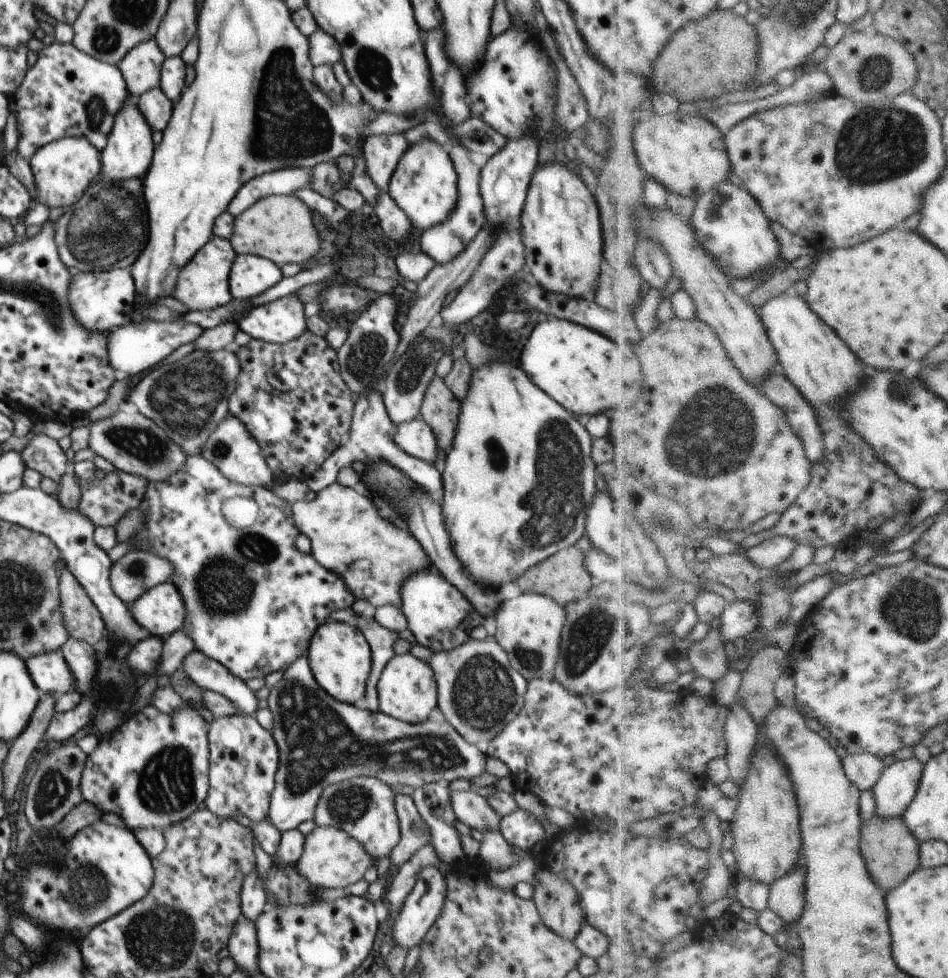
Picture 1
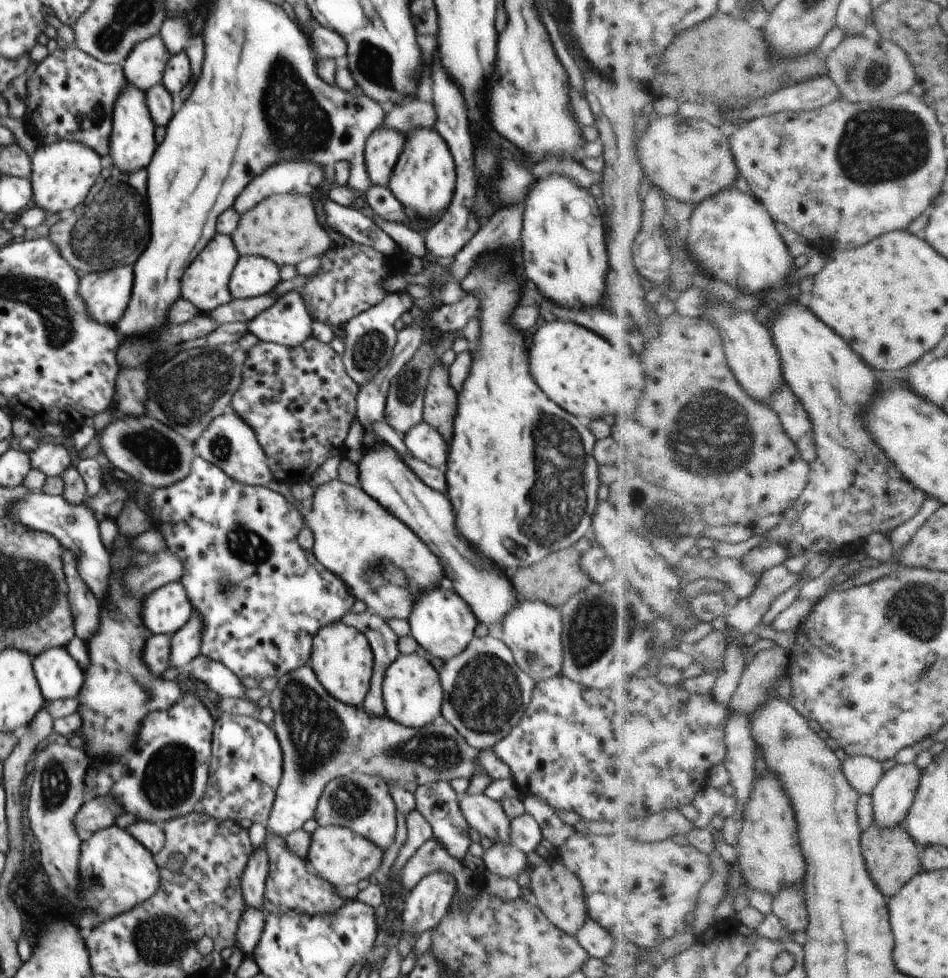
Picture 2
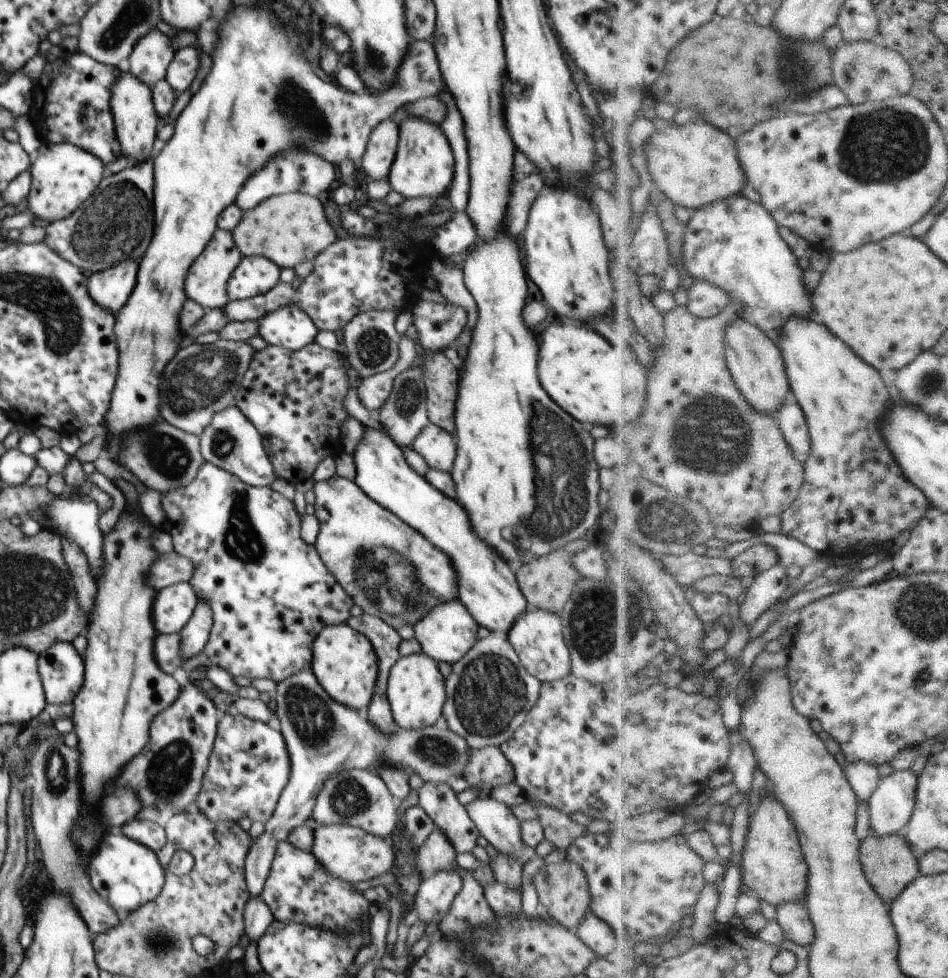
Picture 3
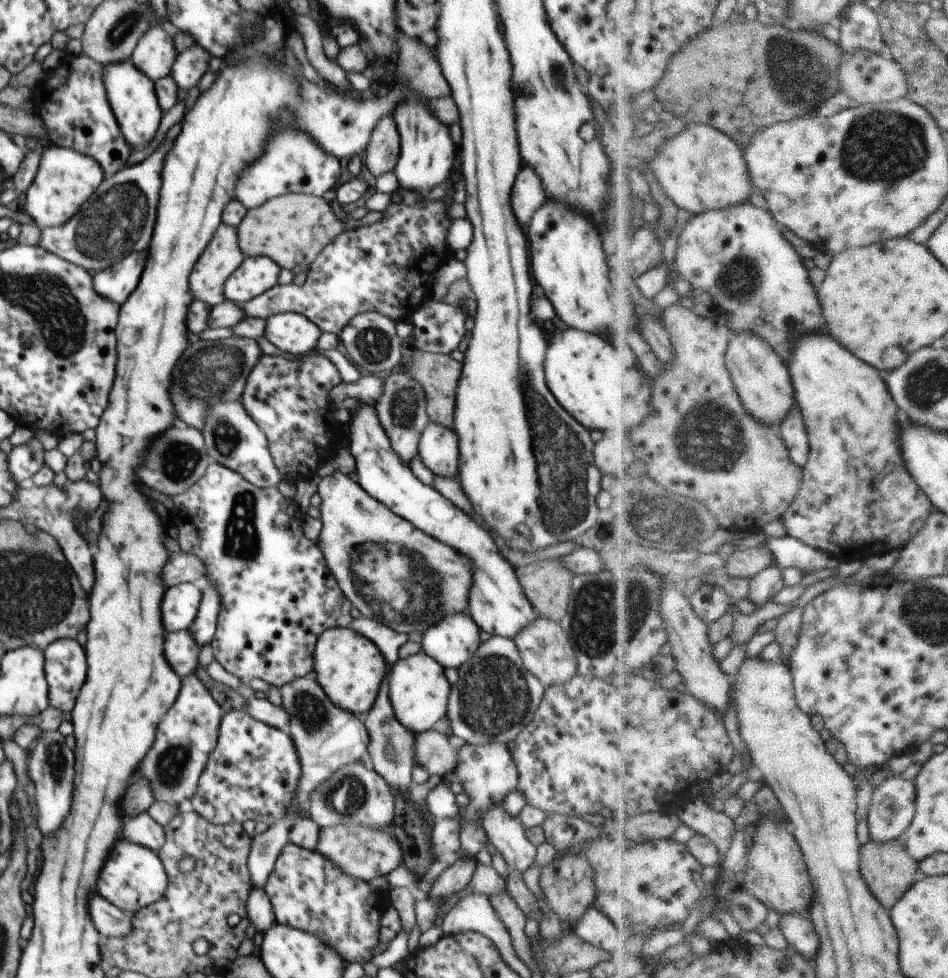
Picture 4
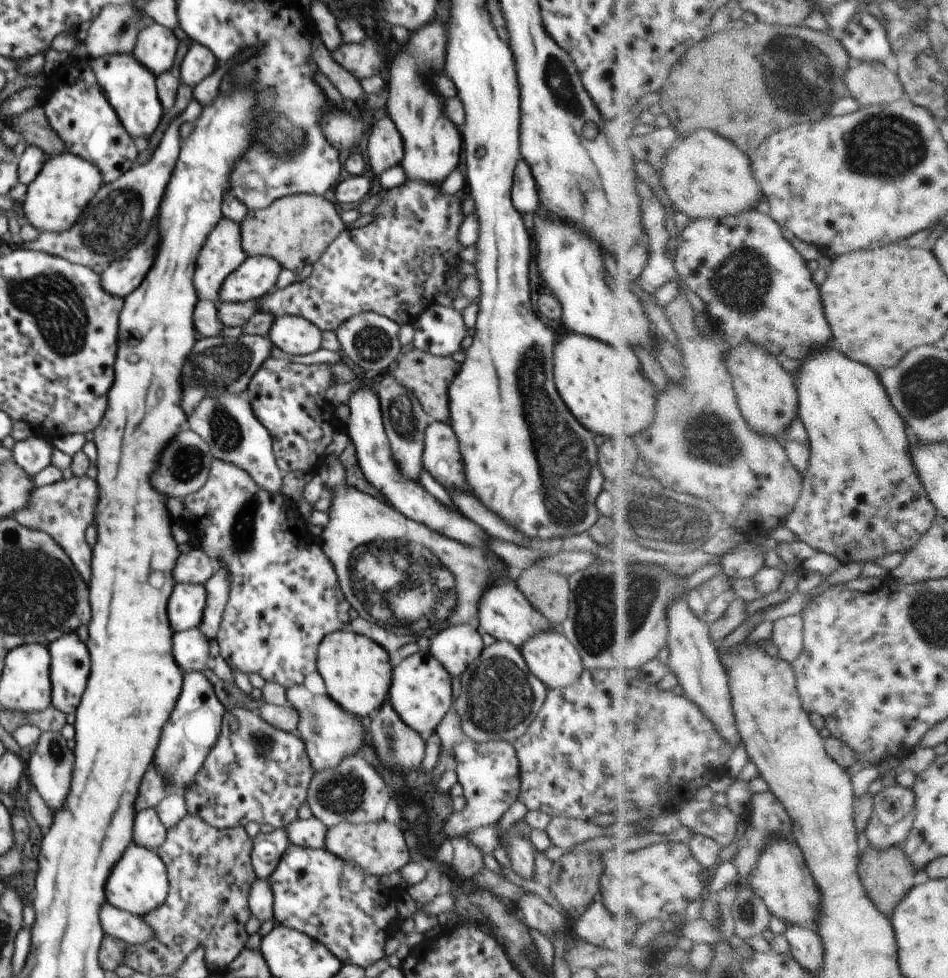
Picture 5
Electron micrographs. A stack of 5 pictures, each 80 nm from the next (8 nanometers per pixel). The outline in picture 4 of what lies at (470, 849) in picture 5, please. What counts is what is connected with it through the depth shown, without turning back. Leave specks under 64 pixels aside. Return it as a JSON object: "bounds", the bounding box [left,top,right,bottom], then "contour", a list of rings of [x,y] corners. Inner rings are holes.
{"bounds":[427,853,478,900],"contour":[[[460,853],[455,864],[446,868],[432,884],[427,898],[432,900],[448,899],[461,892],[470,883],[478,861],[474,857]]]}

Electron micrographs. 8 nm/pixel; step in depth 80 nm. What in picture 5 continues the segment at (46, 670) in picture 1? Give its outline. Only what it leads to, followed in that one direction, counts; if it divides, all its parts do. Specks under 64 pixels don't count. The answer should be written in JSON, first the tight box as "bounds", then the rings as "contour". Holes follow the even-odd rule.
{"bounds":[48,633,90,715],"contour":[[[74,633],[66,634],[48,646],[50,652],[50,682],[52,684],[51,706],[64,715],[76,712],[82,694],[86,690],[86,680],[90,676],[90,654],[88,646]]]}

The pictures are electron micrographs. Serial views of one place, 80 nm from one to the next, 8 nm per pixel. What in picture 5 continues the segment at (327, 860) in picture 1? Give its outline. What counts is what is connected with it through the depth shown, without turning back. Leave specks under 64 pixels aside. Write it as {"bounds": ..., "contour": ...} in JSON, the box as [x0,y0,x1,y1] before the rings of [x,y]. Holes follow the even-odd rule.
{"bounds":[323,820,410,877],"contour":[[[385,820],[358,825],[342,822],[328,827],[323,848],[368,876],[381,877],[399,872],[400,868],[410,863],[410,852],[408,852],[402,829],[399,825]]]}

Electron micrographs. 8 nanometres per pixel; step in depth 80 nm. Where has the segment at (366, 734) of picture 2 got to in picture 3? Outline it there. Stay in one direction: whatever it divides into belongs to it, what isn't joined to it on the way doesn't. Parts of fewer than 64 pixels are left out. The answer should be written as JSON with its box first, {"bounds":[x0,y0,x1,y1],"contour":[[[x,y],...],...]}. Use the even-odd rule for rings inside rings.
{"bounds":[245,670,470,897],"contour":[[[304,670],[302,672],[296,673],[295,675],[292,675],[291,677],[288,677],[287,679],[284,679],[282,682],[279,682],[277,684],[277,694],[275,696],[276,700],[276,714],[277,718],[281,722],[281,733],[284,737],[284,740],[286,741],[286,746],[289,752],[289,757],[291,760],[291,775],[289,776],[288,784],[284,787],[284,790],[282,791],[282,794],[280,795],[280,798],[277,802],[277,807],[275,808],[274,814],[272,815],[272,818],[268,820],[265,824],[265,831],[256,839],[252,841],[250,850],[248,851],[247,857],[245,858],[245,877],[247,882],[247,887],[249,888],[249,892],[251,896],[257,896],[260,897],[263,891],[263,886],[265,885],[266,879],[268,878],[269,872],[271,871],[271,866],[275,857],[275,852],[278,846],[278,843],[280,841],[286,841],[288,838],[288,835],[294,828],[297,826],[300,826],[302,823],[304,823],[305,820],[308,820],[313,814],[313,808],[318,796],[318,793],[320,792],[320,789],[322,788],[323,784],[335,774],[338,774],[339,772],[344,772],[347,770],[352,769],[360,769],[365,771],[370,771],[373,773],[377,773],[377,768],[380,765],[385,765],[388,763],[389,765],[396,765],[397,767],[402,767],[406,772],[407,775],[410,777],[412,773],[419,774],[424,782],[426,783],[446,783],[446,780],[450,778],[450,776],[454,776],[454,774],[461,774],[463,776],[463,768],[467,766],[467,762],[469,761],[468,756],[468,749],[470,749],[467,746],[467,742],[461,737],[458,736],[455,732],[452,732],[449,728],[446,730],[440,729],[432,725],[431,727],[426,727],[420,730],[406,730],[403,728],[398,728],[398,730],[395,733],[392,733],[391,735],[387,735],[386,733],[381,733],[379,730],[376,730],[365,717],[364,712],[359,712],[354,709],[349,709],[348,707],[345,707],[343,704],[340,704],[339,702],[336,702],[321,686],[320,683],[317,681],[317,678],[314,676],[314,673],[312,670]]]}

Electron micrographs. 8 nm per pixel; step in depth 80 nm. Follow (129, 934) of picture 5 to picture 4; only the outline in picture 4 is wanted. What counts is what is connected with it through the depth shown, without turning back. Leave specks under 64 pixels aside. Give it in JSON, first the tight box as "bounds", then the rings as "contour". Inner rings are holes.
{"bounds":[88,892,134,939],"contour":[[[96,892],[88,900],[88,914],[102,939],[132,934],[134,914],[119,910]]]}

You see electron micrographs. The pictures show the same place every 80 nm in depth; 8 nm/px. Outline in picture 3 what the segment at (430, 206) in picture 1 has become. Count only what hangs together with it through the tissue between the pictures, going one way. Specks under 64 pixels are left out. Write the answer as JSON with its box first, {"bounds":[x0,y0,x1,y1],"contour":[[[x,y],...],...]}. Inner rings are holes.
{"bounds":[388,116,454,202],"contour":[[[407,116],[399,124],[399,133],[397,155],[388,176],[393,190],[406,198],[432,197],[433,202],[438,197],[446,197],[452,184],[452,174],[454,174],[454,156],[452,156],[452,150],[450,150],[450,144],[446,140],[444,132],[438,126],[422,120],[422,117]]]}

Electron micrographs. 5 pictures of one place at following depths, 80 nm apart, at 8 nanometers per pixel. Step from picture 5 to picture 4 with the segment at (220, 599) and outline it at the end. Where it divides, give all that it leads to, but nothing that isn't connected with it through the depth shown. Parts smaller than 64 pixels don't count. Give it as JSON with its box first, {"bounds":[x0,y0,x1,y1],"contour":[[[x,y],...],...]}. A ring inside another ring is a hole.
{"bounds":[188,580,220,648],"contour":[[[210,580],[199,581],[197,584],[202,592],[202,600],[198,606],[198,613],[192,622],[188,632],[194,636],[196,644],[200,648],[211,643],[216,633],[216,624],[218,621],[218,612],[220,612],[220,594]]]}

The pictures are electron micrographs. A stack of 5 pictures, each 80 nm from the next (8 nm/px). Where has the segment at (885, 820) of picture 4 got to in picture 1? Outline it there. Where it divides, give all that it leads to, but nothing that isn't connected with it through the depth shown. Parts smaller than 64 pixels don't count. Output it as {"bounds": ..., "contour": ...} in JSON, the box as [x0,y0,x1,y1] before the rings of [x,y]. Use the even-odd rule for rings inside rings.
{"bounds":[875,757,926,819],"contour":[[[913,757],[896,761],[886,769],[875,788],[877,815],[886,819],[904,818],[919,794],[926,764]]]}

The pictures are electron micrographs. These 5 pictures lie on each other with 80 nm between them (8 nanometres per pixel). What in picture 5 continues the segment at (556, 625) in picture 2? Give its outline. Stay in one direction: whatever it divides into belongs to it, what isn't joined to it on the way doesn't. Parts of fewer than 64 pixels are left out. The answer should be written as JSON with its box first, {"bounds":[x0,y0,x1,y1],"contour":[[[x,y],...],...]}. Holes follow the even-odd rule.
{"bounds":[520,629,584,690],"contour":[[[557,629],[544,630],[524,640],[524,644],[520,646],[520,652],[532,675],[536,676],[547,690],[567,688],[570,684],[577,682],[584,671],[578,650]]]}

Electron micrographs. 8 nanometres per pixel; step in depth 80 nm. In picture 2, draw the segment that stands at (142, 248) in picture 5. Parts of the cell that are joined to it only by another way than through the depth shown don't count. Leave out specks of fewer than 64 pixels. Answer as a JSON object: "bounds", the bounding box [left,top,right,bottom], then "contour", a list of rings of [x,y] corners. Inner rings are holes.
{"bounds":[79,265,133,326],"contour":[[[120,265],[87,273],[80,279],[79,293],[93,321],[115,326],[128,306],[133,284],[133,265]]]}

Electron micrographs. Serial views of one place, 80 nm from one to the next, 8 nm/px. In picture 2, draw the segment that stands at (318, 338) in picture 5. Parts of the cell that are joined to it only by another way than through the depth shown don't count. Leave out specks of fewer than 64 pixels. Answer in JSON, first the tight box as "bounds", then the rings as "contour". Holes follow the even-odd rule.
{"bounds":[248,290,313,347],"contour":[[[299,290],[280,295],[276,302],[248,323],[249,332],[260,341],[299,347],[313,336],[310,318]]]}

